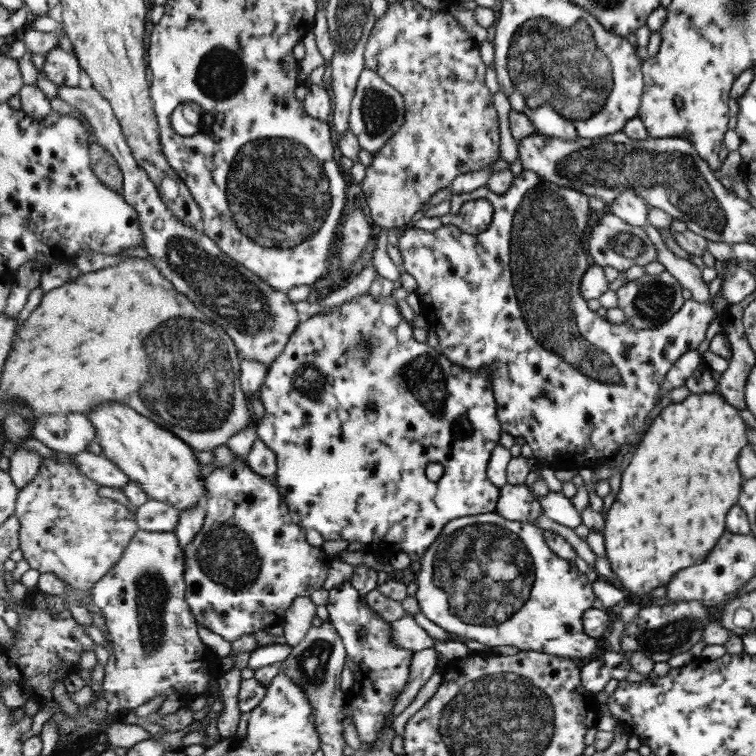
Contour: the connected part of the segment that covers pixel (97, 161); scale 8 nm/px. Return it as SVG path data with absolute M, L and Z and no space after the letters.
M99 143L90 146L92 167L96 175L113 190L120 191L124 187L124 172L117 159Z

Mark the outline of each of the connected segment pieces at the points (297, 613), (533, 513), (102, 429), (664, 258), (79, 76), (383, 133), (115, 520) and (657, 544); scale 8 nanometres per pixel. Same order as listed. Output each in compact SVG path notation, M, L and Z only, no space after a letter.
M310 597L296 598L285 617L284 636L291 646L301 644L317 617L317 604Z
M507 485L506 488L502 488L496 512L512 521L531 523L531 520L544 514L544 509L533 490Z
M104 402L87 416L97 429L96 441L101 444L107 459L117 463L133 482L142 484L151 499L168 502L181 511L197 506L207 498L206 479L202 478L202 464L194 449L123 402Z
M649 223L645 224L647 240L654 244L656 248L655 261L663 265L682 288L687 288L691 293L691 299L699 303L707 303L712 298L707 291L707 284L703 282L700 270L693 265L690 260L675 257L663 244L659 230L655 229Z
M61 46L44 55L43 72L59 87L76 87L87 82L80 60L71 48Z
M365 67L352 100L350 129L357 135L363 149L375 155L405 122L407 105L403 95L376 71Z
M53 451L53 457L43 458L39 474L20 490L16 504L16 515L22 523L20 528L20 550L30 570L52 572L75 591L89 595L98 582L124 556L125 549L140 532L136 513L130 512L123 504L99 496L99 482L80 472L76 466L77 456Z
M689 393L689 396L679 403L673 404L670 402L651 421L648 429L644 432L643 440L637 445L638 447L633 454L632 460L626 469L621 472L621 494L619 492L616 494L615 501L606 514L606 527L603 534L606 558L610 561L612 572L616 574L617 584L625 592L632 594L633 597L640 597L649 595L649 592L657 587L665 587L672 581L673 574L677 570L697 564L699 556L701 556L701 562L703 562L705 557L707 557L707 552L716 545L717 539L724 531L723 518L725 518L727 510L736 504L743 479L736 460L743 446L748 445L745 427L743 420L737 415L737 408L731 406L715 393Z

